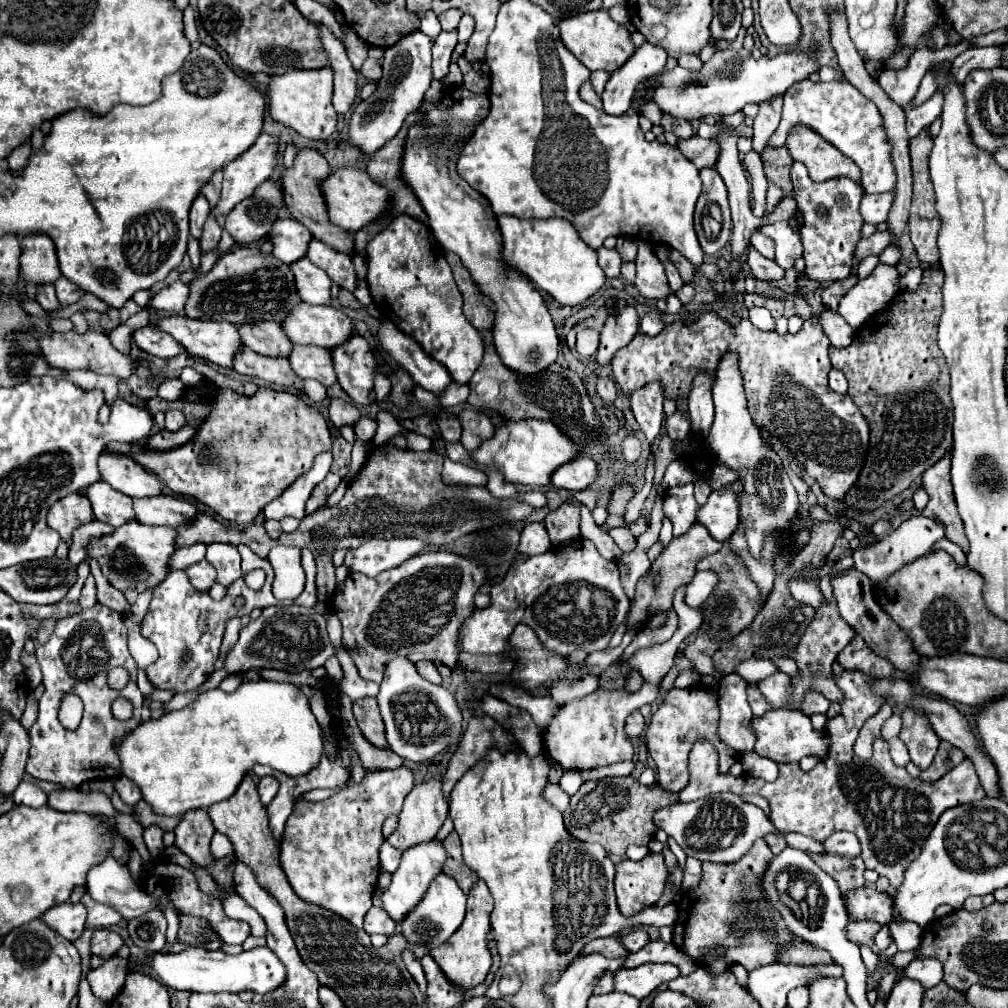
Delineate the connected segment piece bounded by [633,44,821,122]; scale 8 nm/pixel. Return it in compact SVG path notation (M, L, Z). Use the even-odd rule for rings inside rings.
M817 44L809 50L785 52L773 58L761 56L759 60L755 60L751 52L745 50L739 50L737 54L735 50L715 52L715 56L707 60L701 70L687 70L677 66L639 82L633 96L633 108L641 112L641 100L651 100L663 114L689 122L703 120L705 116L729 116L743 110L745 104L761 104L775 96L783 96L793 84L807 80L811 74L819 74L821 64L817 62L817 54Z

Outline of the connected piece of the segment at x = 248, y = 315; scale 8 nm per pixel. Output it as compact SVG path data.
M235 248L223 254L205 276L191 282L185 316L193 320L225 320L235 326L263 320L283 322L299 302L295 278L287 264L271 254L261 254L259 248Z

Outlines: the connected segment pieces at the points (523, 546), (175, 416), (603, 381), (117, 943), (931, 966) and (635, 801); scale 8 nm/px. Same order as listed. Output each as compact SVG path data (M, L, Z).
M533 522L523 528L519 552L533 556L533 554L547 552L549 548L551 548L551 542L549 542L549 534L547 534L547 528L543 522Z
M169 410L169 412L165 414L165 430L175 432L175 430L179 430L183 424L185 424L183 412L179 412L179 410Z
M599 378L597 380L597 394L605 404L613 404L617 398L617 386L611 378Z
M97 930L91 938L91 952L101 958L111 958L119 948L123 946L123 940L117 932L109 930Z
M917 958L905 968L905 976L919 980L925 988L933 988L943 980L943 966L933 958Z
M633 776L605 778L585 782L579 792L571 796L569 808L563 812L563 822L573 838L581 842L597 842L607 850L607 854L625 856L627 846L647 844L655 836L657 826L651 820L653 812L677 802L679 794L667 792L659 784L641 786Z

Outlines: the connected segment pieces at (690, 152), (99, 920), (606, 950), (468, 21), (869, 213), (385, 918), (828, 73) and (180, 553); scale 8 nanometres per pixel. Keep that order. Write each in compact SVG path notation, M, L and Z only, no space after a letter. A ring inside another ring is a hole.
M699 136L687 138L687 140L679 140L677 146L699 170L701 168L713 168L717 164L717 156L719 156L719 144L713 140L705 140Z
M87 892L81 896L81 904L87 908L87 928L109 928L123 920L123 916L107 904L95 902Z
M609 936L609 938L597 938L589 942L581 954L585 952L601 952L605 958L623 958L629 956L629 950L621 944L621 936Z
M465 14L465 16L461 18L457 30L459 30L459 42L467 42L467 40L471 38L473 30L475 30L475 20L473 20L469 14Z
M893 192L865 194L861 200L861 216L869 224L881 224L887 220L893 206Z
M371 908L365 914L363 930L367 934L385 934L385 936L391 936L395 926L397 926L397 922L383 908Z
M825 66L823 70L821 70L821 80L823 82L843 82L845 80L845 76L843 76L843 72L839 70L839 68L831 68L831 66Z
M197 542L189 548L179 548L175 554L173 554L173 568L171 570L185 570L197 562L201 562L205 556L205 544L203 542Z

